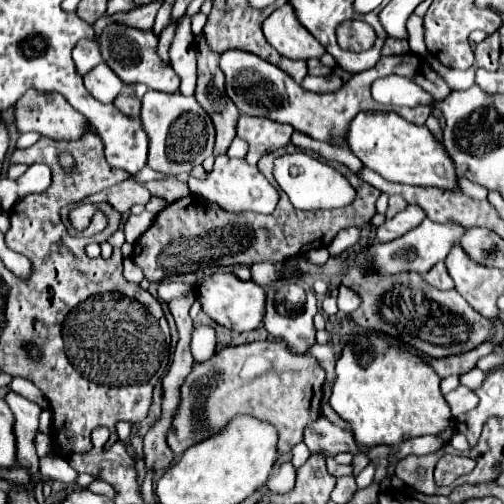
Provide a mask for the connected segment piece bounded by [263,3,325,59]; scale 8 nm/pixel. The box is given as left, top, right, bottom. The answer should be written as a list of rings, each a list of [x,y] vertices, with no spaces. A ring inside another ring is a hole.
[[[289,3],[275,9],[271,17],[265,19],[263,33],[269,45],[289,59],[319,59],[325,53],[323,45],[297,21]]]

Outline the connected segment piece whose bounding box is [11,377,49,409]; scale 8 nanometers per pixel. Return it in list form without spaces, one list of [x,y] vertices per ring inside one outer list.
[[[13,377],[13,381],[11,381],[11,391],[15,391],[15,393],[27,397],[27,399],[33,401],[33,403],[37,403],[41,409],[47,409],[47,407],[49,407],[49,405],[47,405],[47,399],[43,397],[43,393],[41,393],[31,381],[27,381],[27,379]]]

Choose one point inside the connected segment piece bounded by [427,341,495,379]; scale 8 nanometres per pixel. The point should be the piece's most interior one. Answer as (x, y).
(458, 364)

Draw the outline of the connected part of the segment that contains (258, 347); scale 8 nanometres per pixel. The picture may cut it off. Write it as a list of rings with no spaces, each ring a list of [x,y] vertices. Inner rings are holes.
[[[255,341],[225,347],[215,353],[211,361],[203,361],[203,365],[193,363],[187,381],[179,387],[181,399],[171,419],[167,443],[175,457],[181,457],[189,447],[225,429],[231,417],[251,415],[277,429],[279,455],[287,455],[293,445],[303,441],[305,427],[321,417],[323,381],[325,371],[313,355],[293,355],[281,341]],[[199,415],[205,417],[205,431]]]

